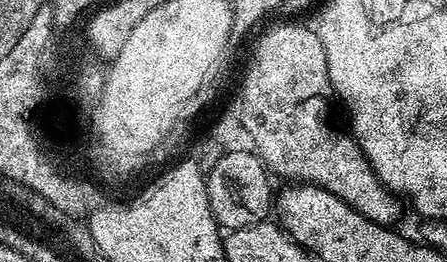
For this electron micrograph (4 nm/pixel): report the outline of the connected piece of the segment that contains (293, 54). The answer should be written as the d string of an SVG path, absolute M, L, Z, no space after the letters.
M283 23L280 27L269 28L260 37L259 44L255 47L255 56L252 57L247 72L241 75L241 80L246 84L243 102L247 127L250 127L251 134L258 143L255 154L263 160L264 167L272 176L280 175L287 179L283 181L312 183L314 187L341 197L341 201L357 209L357 213L361 213L369 221L386 228L395 225L404 207L400 196L388 191L375 176L374 169L349 138L348 132L338 131L331 124L331 103L327 100L333 95L331 78L329 69L326 68L325 49L322 48L315 29L310 26L302 27L299 23Z

